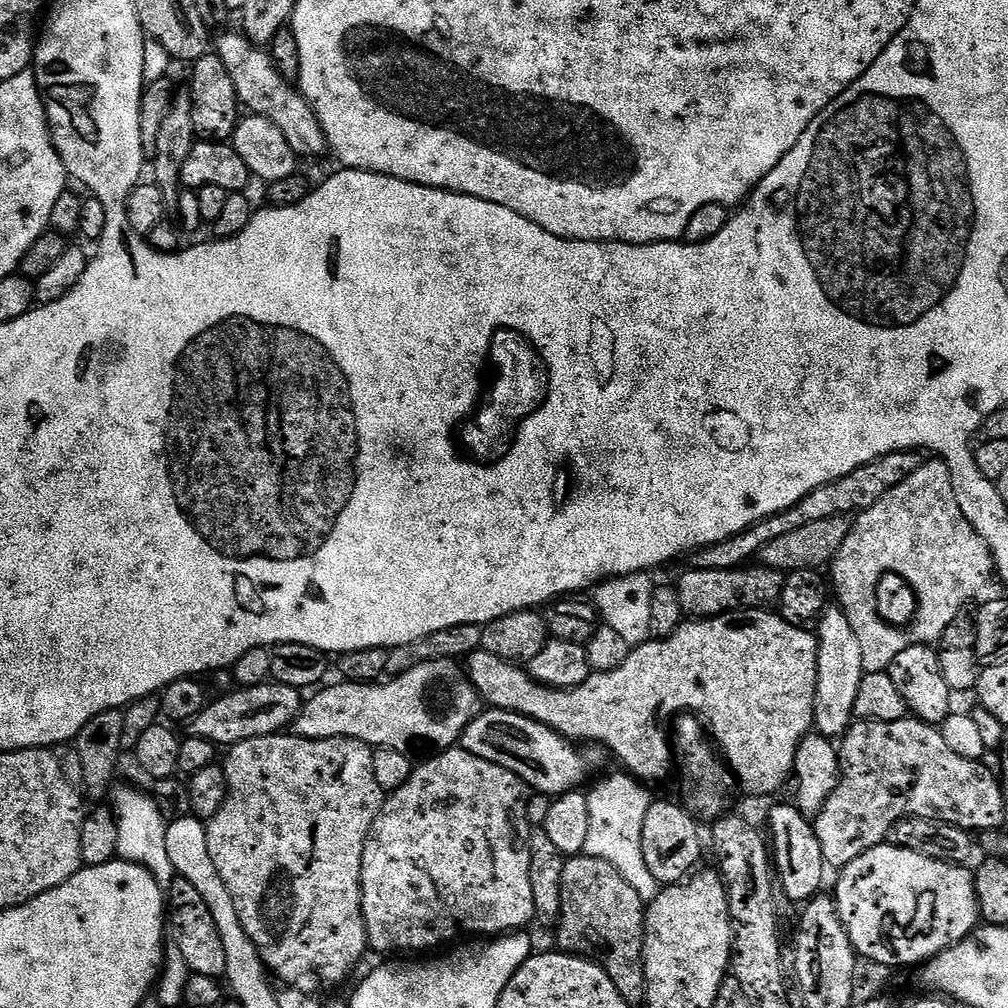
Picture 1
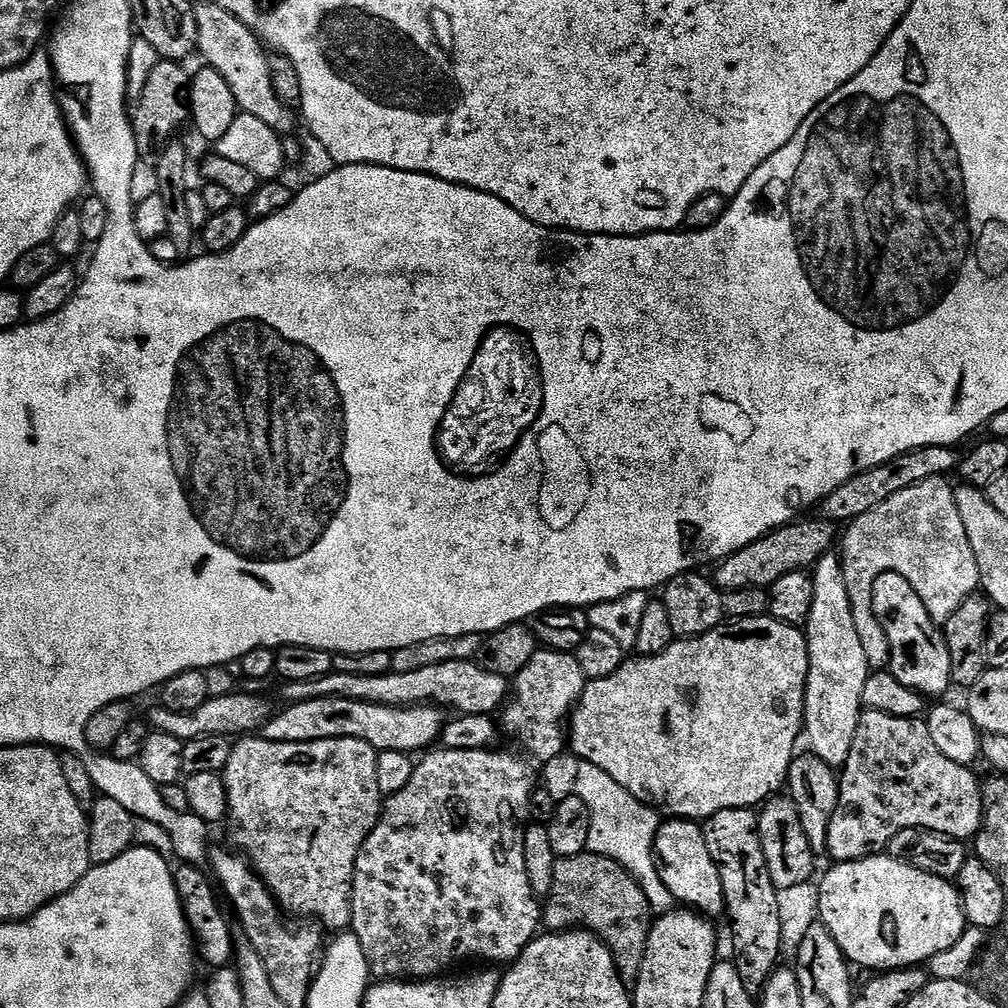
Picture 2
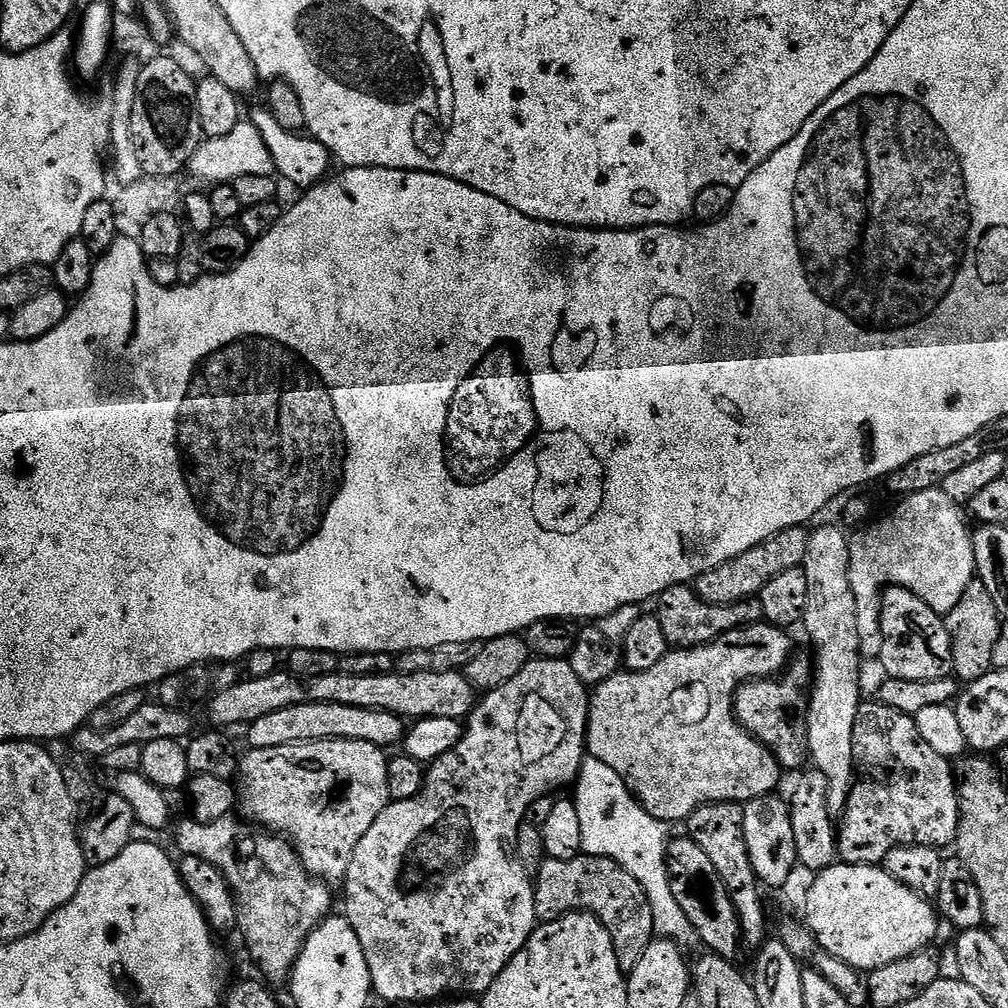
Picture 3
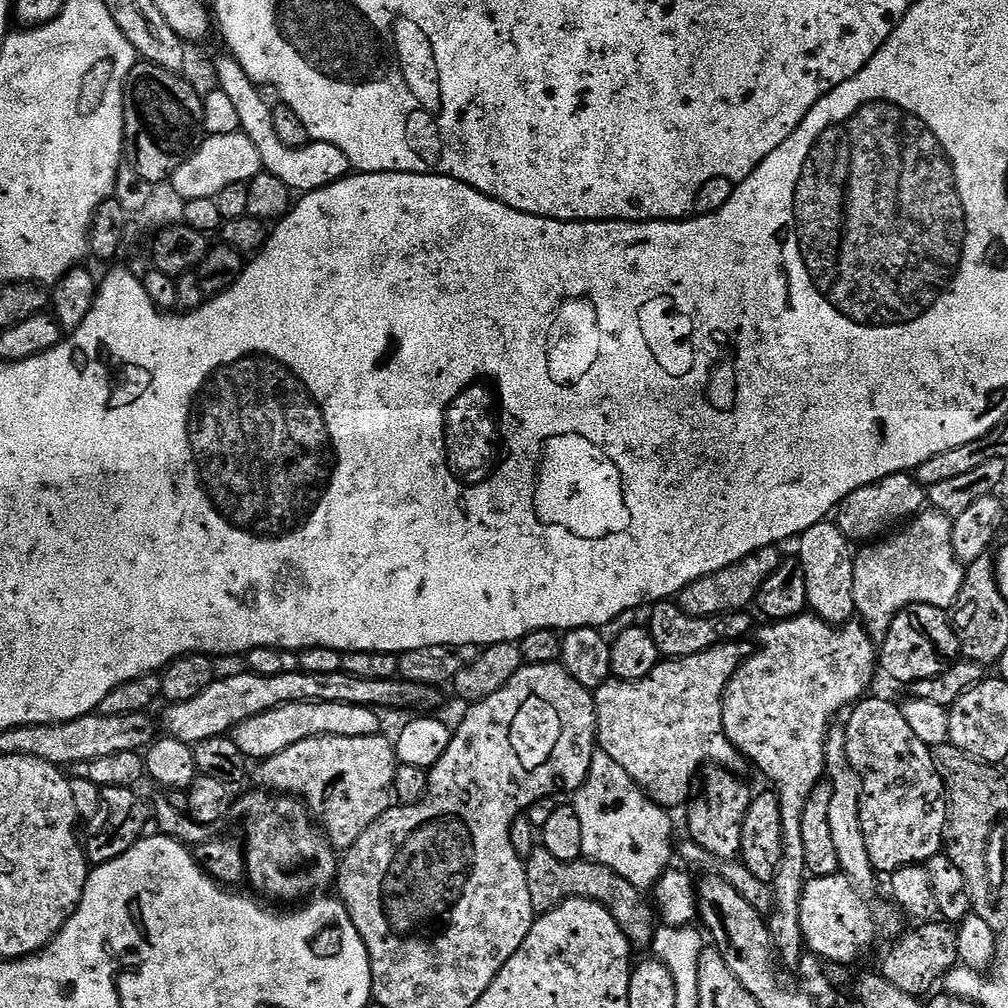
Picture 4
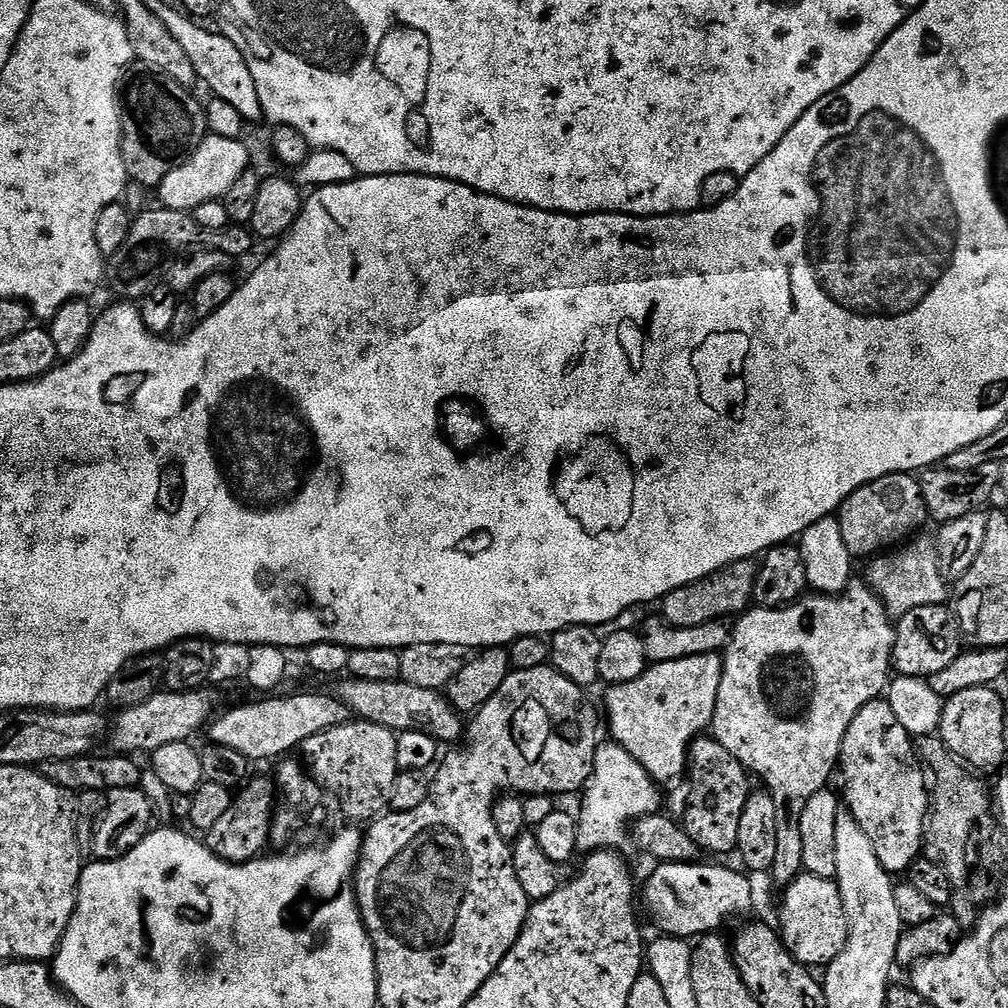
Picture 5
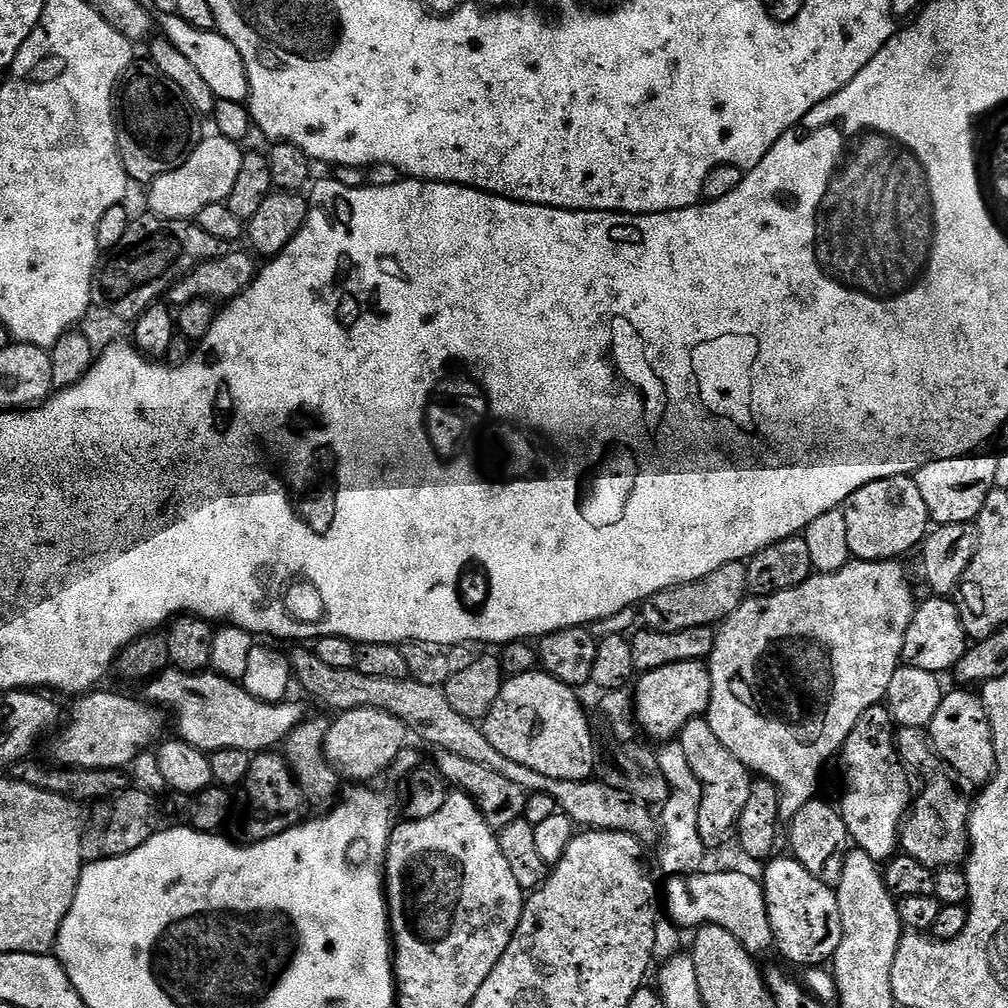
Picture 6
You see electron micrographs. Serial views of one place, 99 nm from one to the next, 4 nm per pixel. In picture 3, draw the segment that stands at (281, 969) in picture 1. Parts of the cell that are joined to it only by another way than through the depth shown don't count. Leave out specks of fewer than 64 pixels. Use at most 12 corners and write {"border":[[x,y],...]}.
{"border":[[361,740],[249,747],[238,788],[317,880],[390,803]]}

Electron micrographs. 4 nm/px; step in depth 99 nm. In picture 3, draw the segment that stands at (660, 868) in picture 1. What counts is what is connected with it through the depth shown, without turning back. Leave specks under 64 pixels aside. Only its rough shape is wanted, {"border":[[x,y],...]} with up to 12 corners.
{"border":[[669,839],[672,889],[709,953],[741,951],[740,917],[706,850]]}

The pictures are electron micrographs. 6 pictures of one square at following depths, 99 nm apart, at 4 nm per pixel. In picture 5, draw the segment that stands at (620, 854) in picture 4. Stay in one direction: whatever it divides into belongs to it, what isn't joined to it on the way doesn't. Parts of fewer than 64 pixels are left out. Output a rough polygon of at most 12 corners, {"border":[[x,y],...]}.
{"border":[[597,743],[578,849],[624,850],[661,785],[621,744]]}

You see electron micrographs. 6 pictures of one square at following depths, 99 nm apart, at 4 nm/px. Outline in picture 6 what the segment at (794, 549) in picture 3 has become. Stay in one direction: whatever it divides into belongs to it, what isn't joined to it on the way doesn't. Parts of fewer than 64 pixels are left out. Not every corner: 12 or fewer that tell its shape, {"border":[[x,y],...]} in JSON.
{"border":[[730,562],[643,601],[643,627],[723,624],[749,595]]}

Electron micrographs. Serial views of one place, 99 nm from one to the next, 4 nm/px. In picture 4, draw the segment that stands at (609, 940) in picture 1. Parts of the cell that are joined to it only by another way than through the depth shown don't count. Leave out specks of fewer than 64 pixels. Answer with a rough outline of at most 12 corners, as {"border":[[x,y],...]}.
{"border":[[526,857],[537,914],[596,900],[633,949],[651,949],[658,916],[641,889],[597,860]]}

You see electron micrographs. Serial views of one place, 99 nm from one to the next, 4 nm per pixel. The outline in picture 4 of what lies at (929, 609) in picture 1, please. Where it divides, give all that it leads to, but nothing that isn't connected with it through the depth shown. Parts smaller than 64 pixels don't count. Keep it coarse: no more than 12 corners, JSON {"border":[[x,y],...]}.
{"border":[[924,510],[855,553],[856,616],[883,641],[906,606],[948,610],[966,568]]}

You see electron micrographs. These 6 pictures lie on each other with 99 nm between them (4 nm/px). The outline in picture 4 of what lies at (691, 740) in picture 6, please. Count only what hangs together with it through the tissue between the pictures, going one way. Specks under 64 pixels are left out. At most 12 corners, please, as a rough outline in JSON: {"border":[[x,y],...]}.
{"border":[[705,767],[686,808],[702,850],[739,857],[754,795],[727,768]]}

